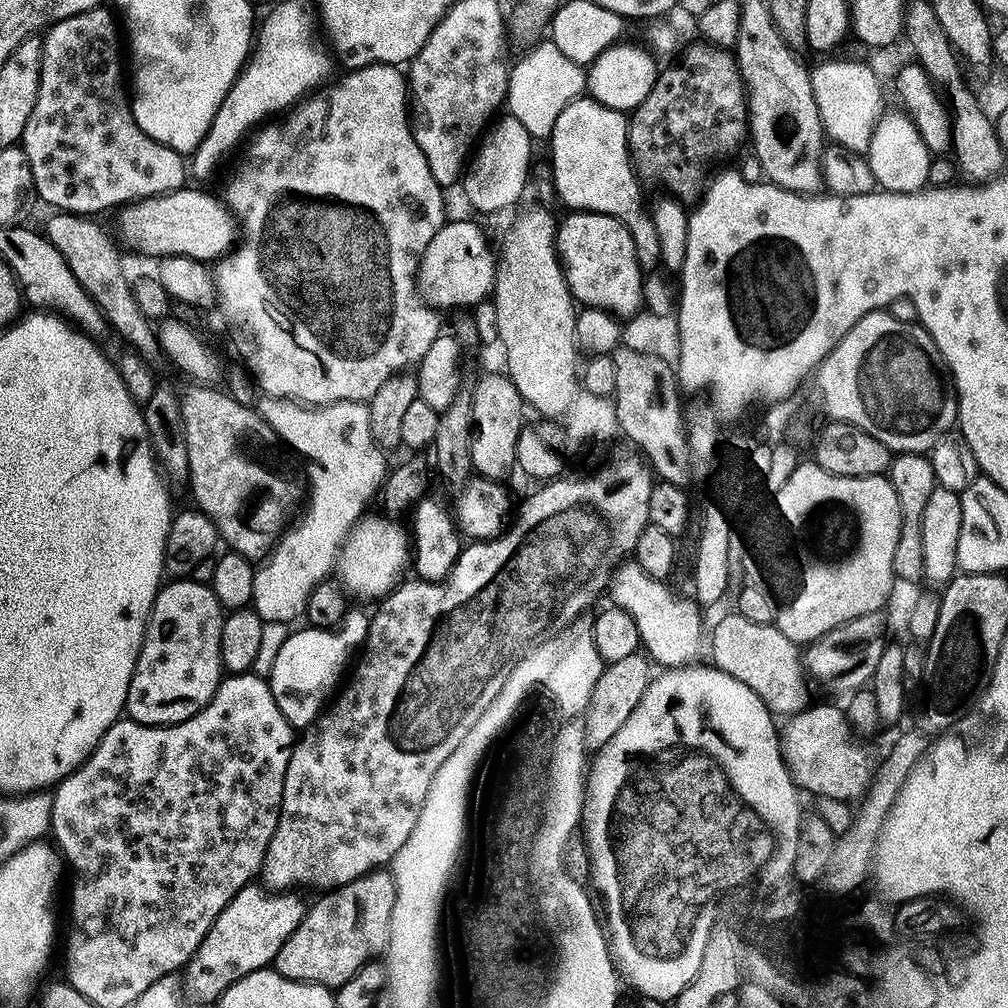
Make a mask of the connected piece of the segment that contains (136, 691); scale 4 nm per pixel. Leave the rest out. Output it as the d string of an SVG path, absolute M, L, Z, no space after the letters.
M176 578L168 583L156 593L152 603L148 625L144 628L144 643L140 645L124 703L127 719L139 724L152 724L155 728L163 728L166 724L181 724L186 722L186 718L198 714L212 701L222 679L220 643L225 609L221 608L209 585L200 584L191 578Z

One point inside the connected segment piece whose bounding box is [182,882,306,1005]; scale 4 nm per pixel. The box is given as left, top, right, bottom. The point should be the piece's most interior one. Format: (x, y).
(247, 935)

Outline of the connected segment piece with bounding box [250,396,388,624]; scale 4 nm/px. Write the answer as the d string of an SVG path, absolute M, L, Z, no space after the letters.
M264 396L259 401L258 411L279 436L296 452L309 460L308 506L298 522L291 524L277 537L268 555L259 561L254 574L254 594L251 609L258 613L265 624L290 624L305 613L306 603L316 585L325 581L335 569L336 557L353 525L363 517L365 506L381 491L388 474L385 451L378 447L370 434L369 410L363 401L342 402L319 406L307 406L299 401Z

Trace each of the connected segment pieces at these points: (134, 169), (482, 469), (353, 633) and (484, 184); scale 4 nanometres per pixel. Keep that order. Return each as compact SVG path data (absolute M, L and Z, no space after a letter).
M91 8L82 14L58 20L43 33L38 98L34 102L34 110L30 110L30 118L26 118L26 130L19 138L30 162L35 195L40 195L52 210L75 212L77 216L91 217L96 214L92 212L104 212L107 208L115 209L151 196L165 196L186 184L185 157L150 138L134 118L126 91L126 76L120 73L122 36L118 31L118 20L106 8Z
M503 371L488 372L472 388L474 402L474 435L472 466L477 477L503 481L516 468L516 443L520 429L526 423L526 405L518 394L518 386Z
M348 610L335 630L303 626L297 632L296 629L289 631L286 642L282 642L282 650L278 650L278 658L274 658L268 685L274 694L274 702L278 702L278 710L282 710L293 729L303 730L309 724L316 723L316 717L329 703L345 675L344 663L348 660L348 648L356 650L363 645L368 633L369 619L367 611Z
M511 114L501 115L493 121L483 133L465 172L463 173L460 190L463 190L469 204L482 214L489 214L497 209L496 196L504 196L505 207L513 207L518 201L528 178L528 168L532 158L534 138Z

